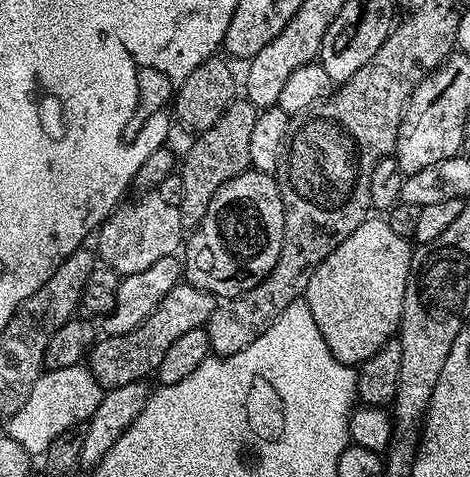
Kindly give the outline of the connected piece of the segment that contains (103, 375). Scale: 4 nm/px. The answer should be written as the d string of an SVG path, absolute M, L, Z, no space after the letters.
M180 281L175 288L149 313L149 317L137 329L120 335L109 335L96 340L88 352L87 367L94 373L104 390L120 388L121 385L144 382L147 374L158 372L166 351L177 337L189 333L189 329L206 327L209 317L215 312L216 296L205 289L197 289L189 282Z

